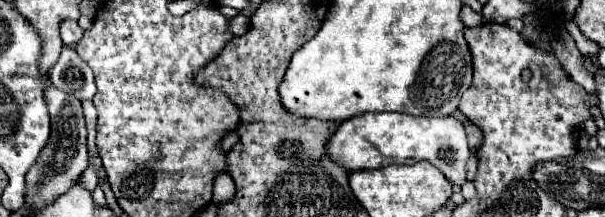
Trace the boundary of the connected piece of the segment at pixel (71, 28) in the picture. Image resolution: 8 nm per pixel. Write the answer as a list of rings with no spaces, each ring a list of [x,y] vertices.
[[[65,20],[61,24],[61,40],[65,46],[75,46],[81,40],[81,36],[83,36],[83,30],[75,20]]]

